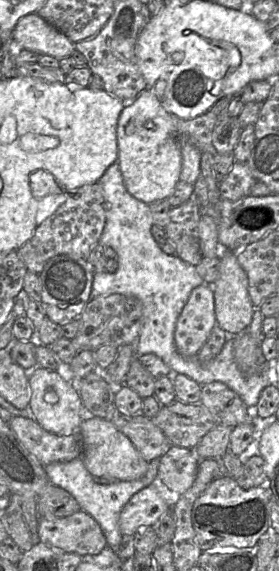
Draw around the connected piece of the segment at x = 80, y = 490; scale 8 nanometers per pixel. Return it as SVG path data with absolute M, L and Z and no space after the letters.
M82 457L67 462L53 462L45 466L50 482L69 492L78 502L82 510L91 515L100 525L109 546L118 555L118 549L122 540L119 529L119 517L123 507L130 498L141 489L154 483L158 475L160 458L149 463L145 475L133 481L118 481L112 484L100 484L94 481L94 477L86 469Z

